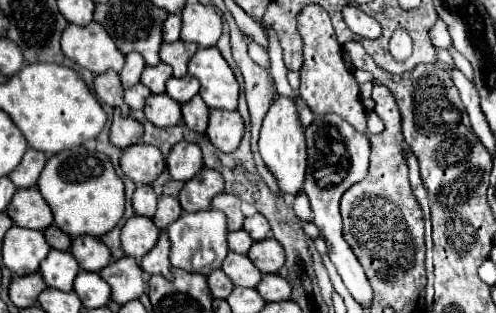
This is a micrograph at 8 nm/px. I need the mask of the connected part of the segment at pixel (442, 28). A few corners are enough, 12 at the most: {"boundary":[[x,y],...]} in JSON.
{"boundary":[[439,19],[431,29],[437,49],[449,49],[451,37],[447,25]]}

